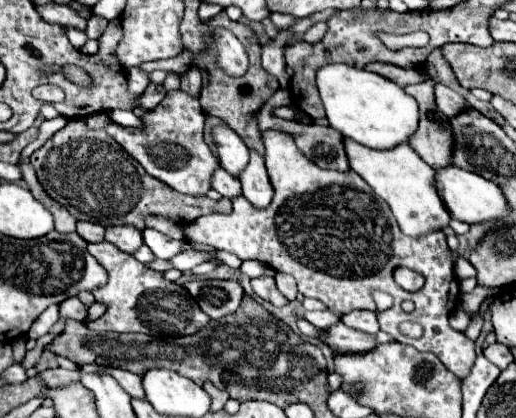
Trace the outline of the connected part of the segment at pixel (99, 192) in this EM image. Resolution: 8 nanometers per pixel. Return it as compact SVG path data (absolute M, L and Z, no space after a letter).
M70 120L32 154L30 164L46 194L60 202L76 220L98 222L102 226L132 224L144 230L144 218L148 214L162 214L180 226L214 212L230 214L230 200L226 198L214 202L206 196L186 196L170 190L168 184L150 176L104 130L88 130L84 120Z

